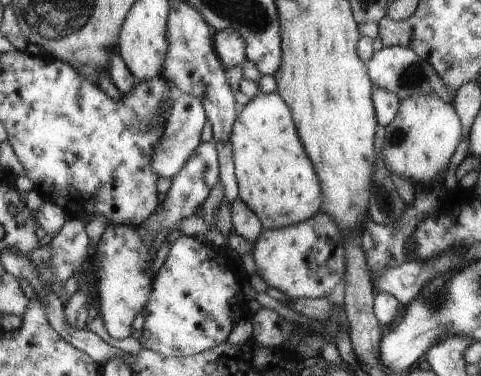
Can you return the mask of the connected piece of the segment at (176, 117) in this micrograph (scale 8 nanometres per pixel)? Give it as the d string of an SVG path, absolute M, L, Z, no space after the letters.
M184 92L175 95L175 101L172 109L168 112L167 124L165 124L165 132L161 136L161 140L157 142L154 150L153 173L156 174L156 179L170 178L177 175L181 171L193 152L200 147L201 132L204 131L204 126L208 122L208 113L205 111L203 102L193 96L193 94L186 94Z

